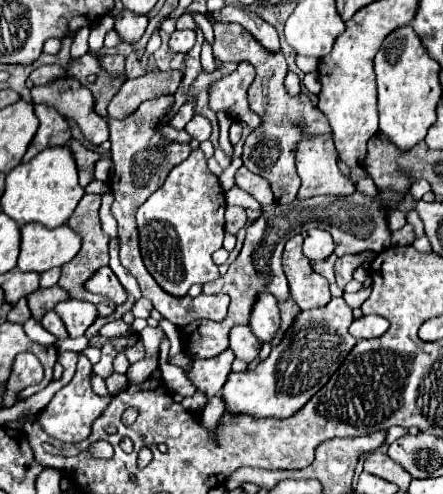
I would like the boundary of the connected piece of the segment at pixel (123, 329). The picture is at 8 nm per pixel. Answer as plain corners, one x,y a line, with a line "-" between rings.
113,320
100,329
99,336
120,337
128,336
133,333
131,325
125,323
123,320

